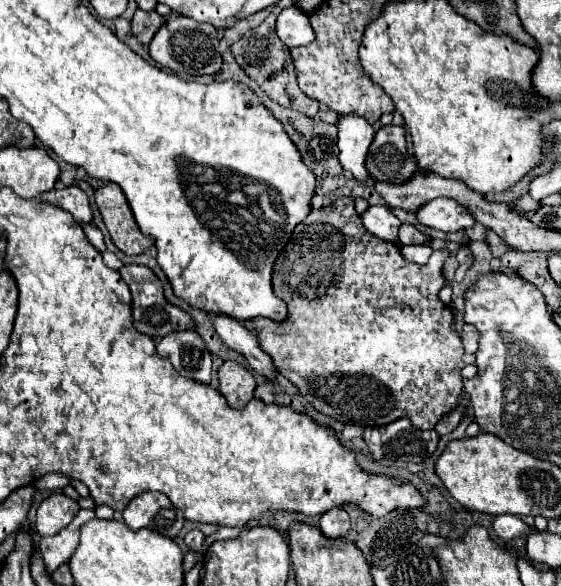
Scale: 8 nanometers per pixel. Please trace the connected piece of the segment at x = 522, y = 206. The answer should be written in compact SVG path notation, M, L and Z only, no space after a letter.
M525 194L523 198L519 198L517 202L515 202L515 210L517 212L535 212L537 208L541 208L541 202L537 200L533 200L529 194Z

